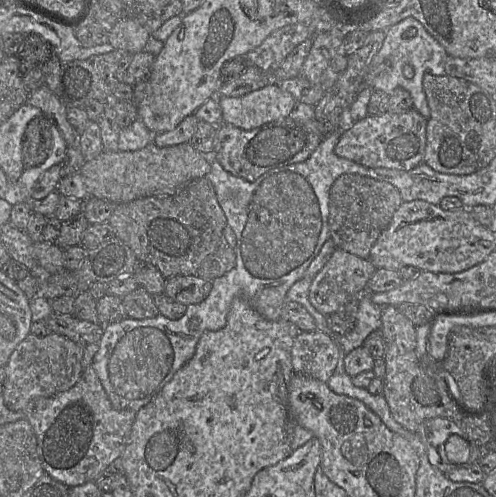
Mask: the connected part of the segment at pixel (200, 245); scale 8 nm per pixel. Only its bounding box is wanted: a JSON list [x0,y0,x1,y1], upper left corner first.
[107,177,236,281]

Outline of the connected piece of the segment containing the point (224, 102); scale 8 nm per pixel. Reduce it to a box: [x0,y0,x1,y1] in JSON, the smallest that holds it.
[219,84,296,130]

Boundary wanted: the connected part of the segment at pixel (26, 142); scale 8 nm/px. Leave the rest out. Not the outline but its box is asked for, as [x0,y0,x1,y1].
[22,114,52,169]

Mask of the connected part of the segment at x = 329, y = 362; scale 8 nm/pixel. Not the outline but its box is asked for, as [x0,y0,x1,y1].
[291,332,340,382]

